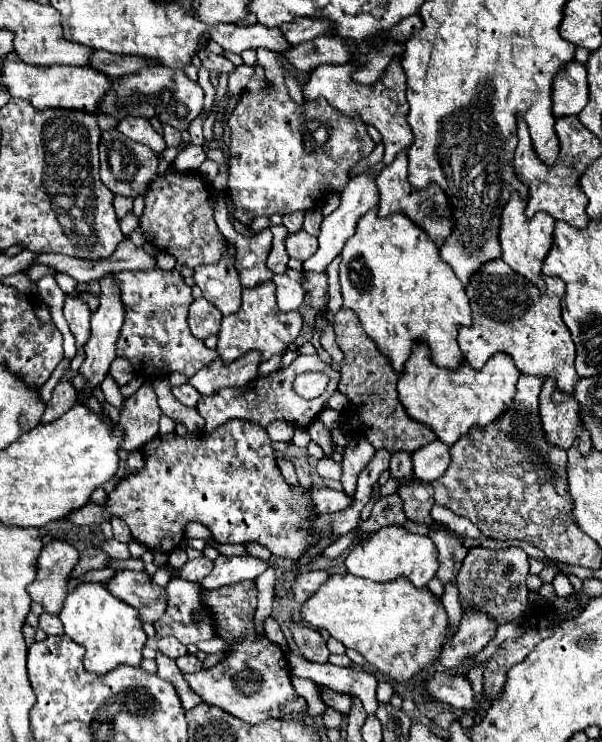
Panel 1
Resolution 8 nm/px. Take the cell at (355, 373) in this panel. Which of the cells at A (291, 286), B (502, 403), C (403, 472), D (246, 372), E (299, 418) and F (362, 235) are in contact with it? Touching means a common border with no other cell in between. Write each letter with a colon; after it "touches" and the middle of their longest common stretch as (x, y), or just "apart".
A: apart
B: touches (407, 411)
C: touches (402, 450)
D: apart
E: touches (339, 379)
F: touches (372, 339)

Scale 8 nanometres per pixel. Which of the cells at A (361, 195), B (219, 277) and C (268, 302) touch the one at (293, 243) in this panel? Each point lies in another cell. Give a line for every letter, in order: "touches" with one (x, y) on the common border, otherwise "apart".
A: touches (315, 251)
B: apart
C: apart

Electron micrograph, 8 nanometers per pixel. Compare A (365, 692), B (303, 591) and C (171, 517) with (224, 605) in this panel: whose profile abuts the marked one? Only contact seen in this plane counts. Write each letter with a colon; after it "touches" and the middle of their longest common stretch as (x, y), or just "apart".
A: touches (288, 666)
B: apart
C: apart

